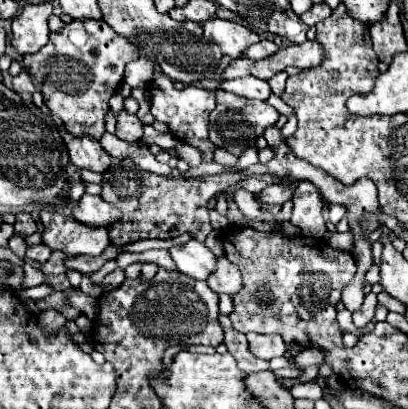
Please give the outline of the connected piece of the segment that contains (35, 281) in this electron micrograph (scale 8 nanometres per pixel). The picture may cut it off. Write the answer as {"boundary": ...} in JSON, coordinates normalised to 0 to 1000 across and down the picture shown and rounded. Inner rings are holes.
{"boundary":[[[59,643],[54,658],[59,658],[59,667],[64,667],[64,682],[59,682],[59,697],[64,697],[64,702],[83,702],[83,697],[98,697],[98,692],[113,687],[113,672],[108,672],[98,658],[88,658],[83,648]]]}

